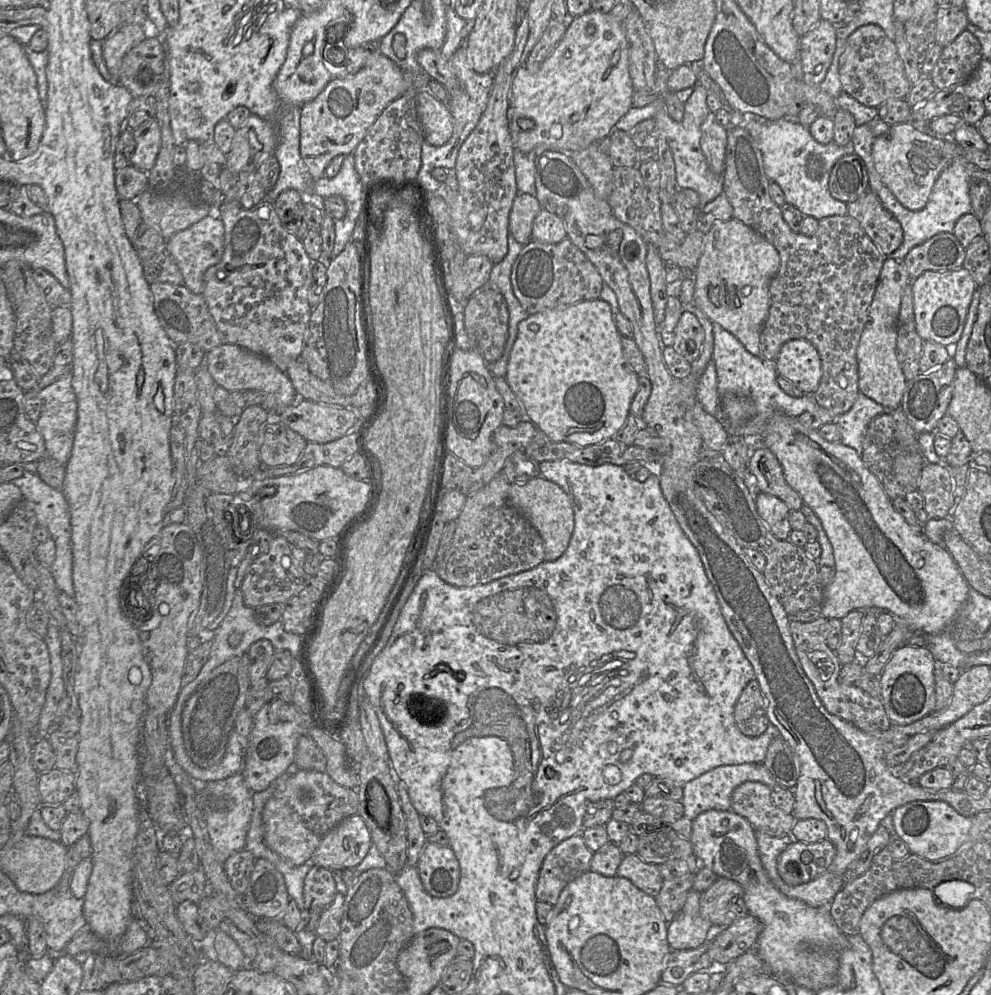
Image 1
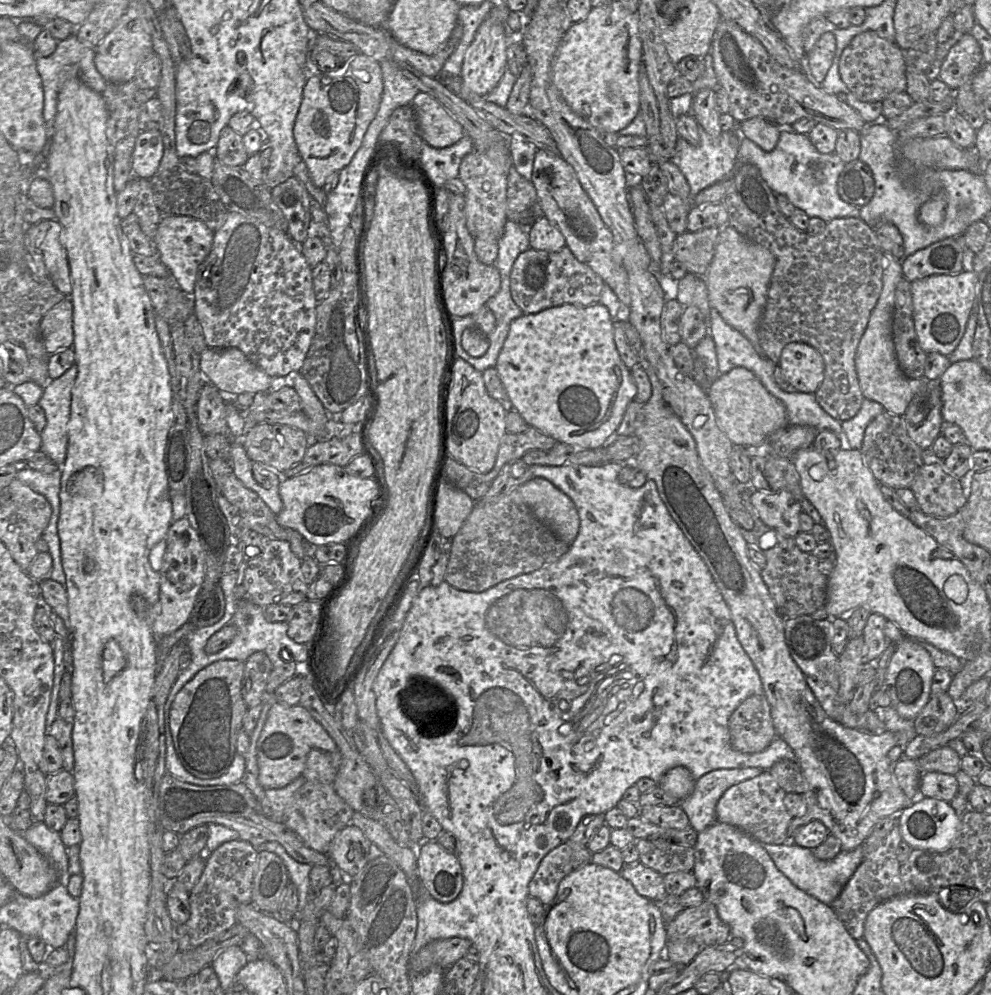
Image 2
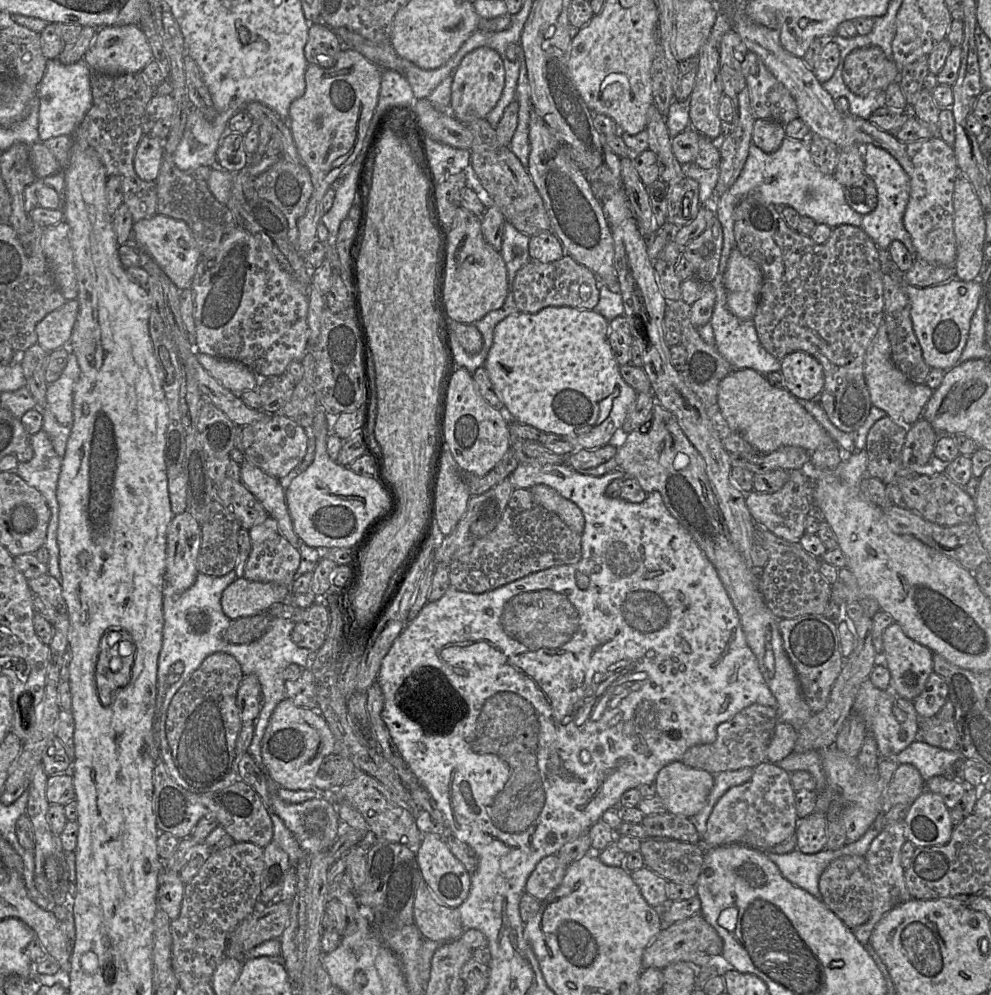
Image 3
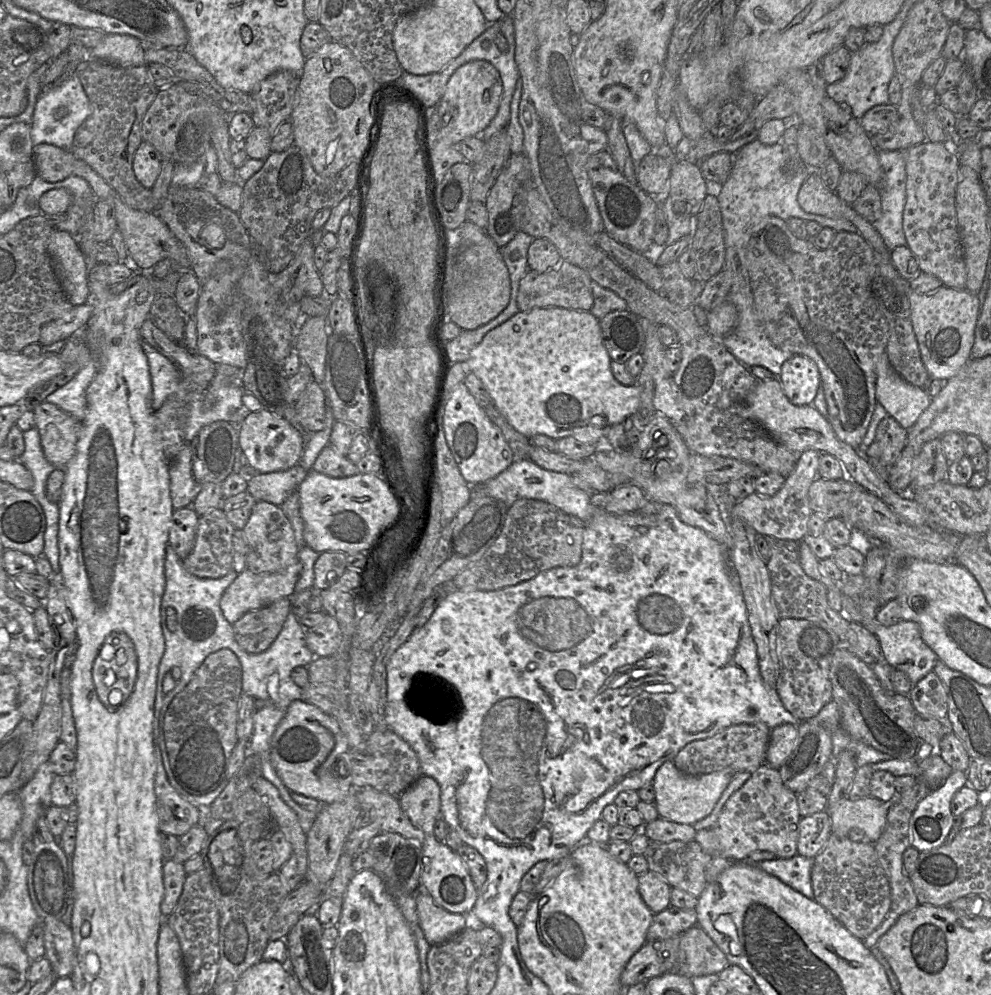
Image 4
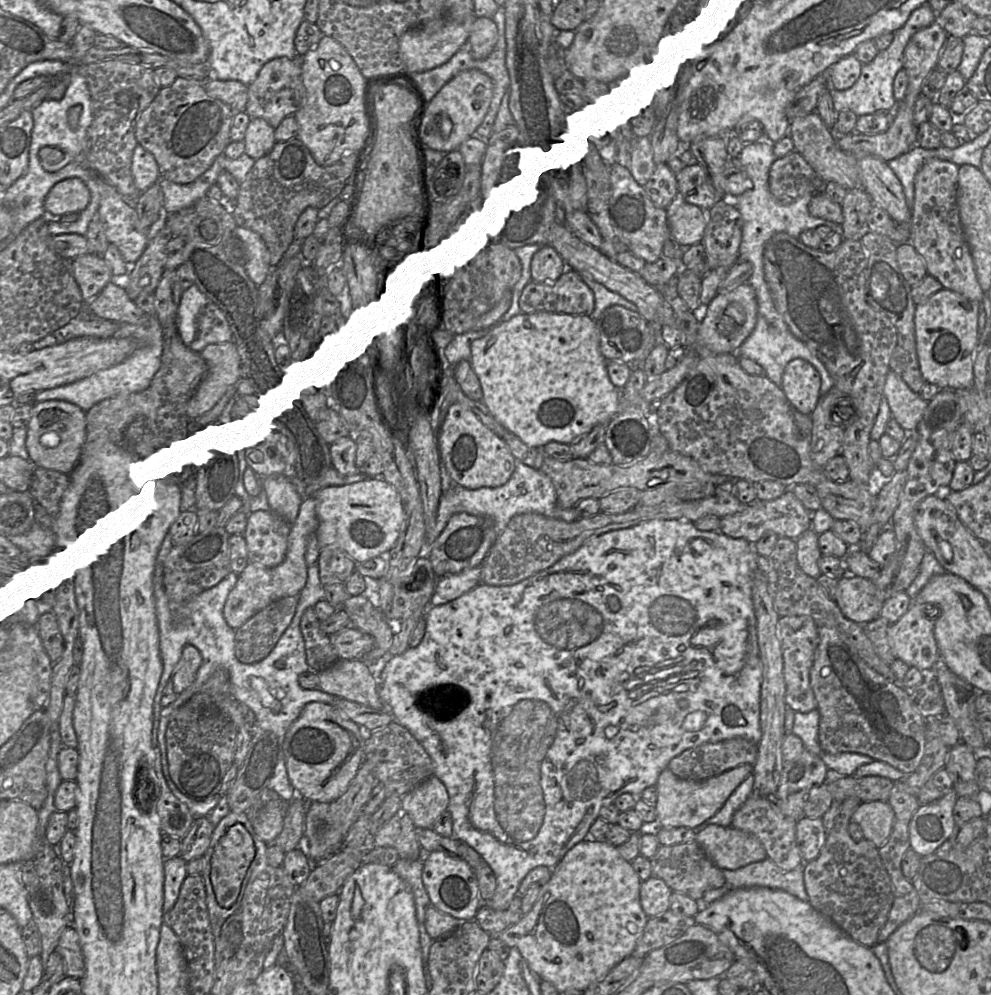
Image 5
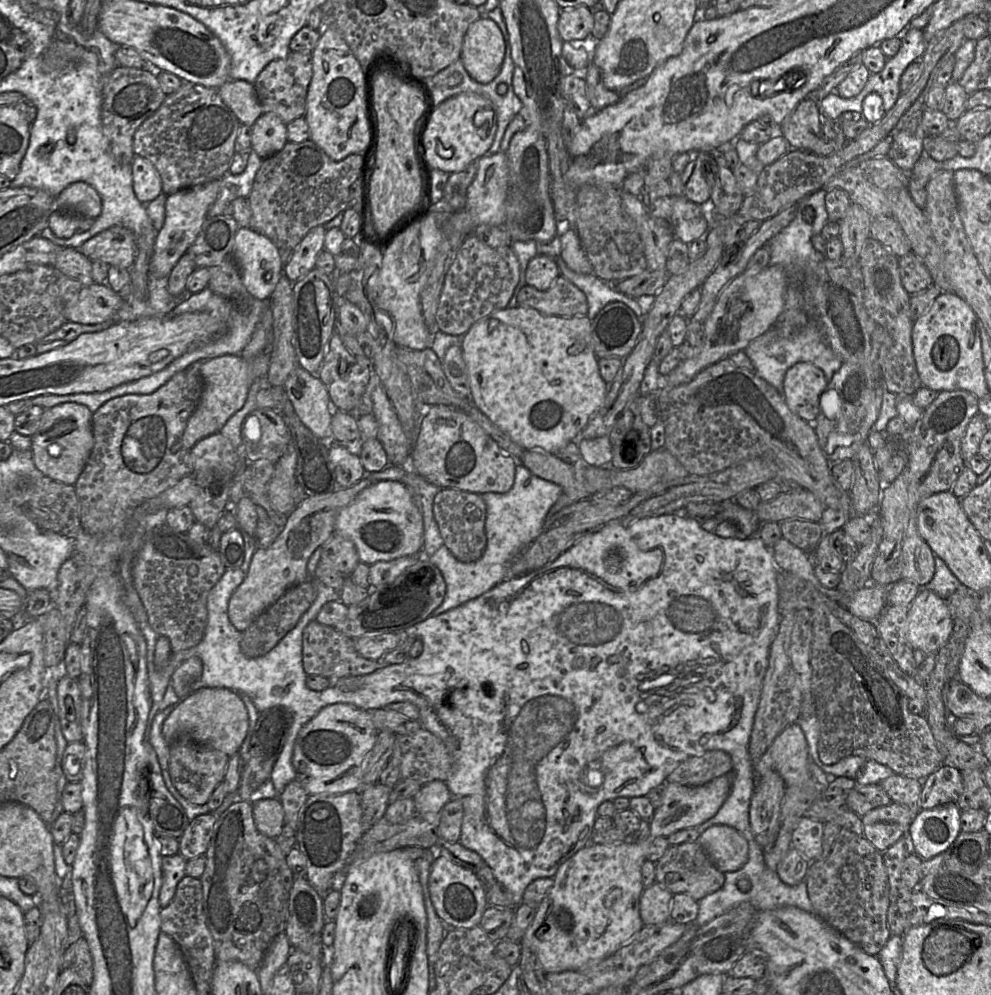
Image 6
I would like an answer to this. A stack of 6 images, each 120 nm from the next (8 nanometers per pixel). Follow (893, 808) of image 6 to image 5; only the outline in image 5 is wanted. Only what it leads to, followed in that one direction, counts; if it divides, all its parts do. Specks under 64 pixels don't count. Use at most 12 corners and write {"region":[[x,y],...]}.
{"region":[[888,801],[861,802],[850,822],[880,848],[895,821]]}

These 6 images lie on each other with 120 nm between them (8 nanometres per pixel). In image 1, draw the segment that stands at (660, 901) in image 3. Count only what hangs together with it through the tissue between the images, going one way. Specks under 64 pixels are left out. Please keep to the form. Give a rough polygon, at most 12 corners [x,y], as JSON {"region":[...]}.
{"region":[[624,855],[616,874],[653,897],[664,881],[658,866]]}

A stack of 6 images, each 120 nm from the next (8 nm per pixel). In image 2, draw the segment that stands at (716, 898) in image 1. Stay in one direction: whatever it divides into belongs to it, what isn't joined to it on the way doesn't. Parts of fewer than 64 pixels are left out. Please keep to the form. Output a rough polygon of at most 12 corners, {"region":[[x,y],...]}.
{"region":[[706,900],[667,923],[667,942],[691,939],[702,947],[731,938]]}

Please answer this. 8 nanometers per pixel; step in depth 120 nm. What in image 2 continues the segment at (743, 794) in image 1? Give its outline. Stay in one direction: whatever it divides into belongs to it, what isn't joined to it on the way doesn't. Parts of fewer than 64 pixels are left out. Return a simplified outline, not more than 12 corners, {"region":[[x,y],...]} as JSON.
{"region":[[769,770],[728,788],[718,822],[788,841],[792,816]]}

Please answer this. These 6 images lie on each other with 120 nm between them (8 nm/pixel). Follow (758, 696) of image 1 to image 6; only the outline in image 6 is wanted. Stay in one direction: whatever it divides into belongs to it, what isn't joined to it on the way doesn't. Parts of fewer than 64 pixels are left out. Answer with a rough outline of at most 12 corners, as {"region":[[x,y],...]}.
{"region":[[710,750],[681,762],[665,782],[698,787],[732,770]]}

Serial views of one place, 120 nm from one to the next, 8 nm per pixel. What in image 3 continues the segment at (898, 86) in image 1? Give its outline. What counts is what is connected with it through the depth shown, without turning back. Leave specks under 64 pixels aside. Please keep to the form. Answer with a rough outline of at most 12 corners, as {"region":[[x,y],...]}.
{"region":[[878,46],[845,59],[845,85],[858,96],[884,90],[900,70]]}

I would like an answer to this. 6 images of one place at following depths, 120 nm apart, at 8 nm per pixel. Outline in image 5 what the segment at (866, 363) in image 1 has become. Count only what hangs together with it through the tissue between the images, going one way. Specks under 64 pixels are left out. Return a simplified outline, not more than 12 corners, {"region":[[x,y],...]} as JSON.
{"region":[[893,371],[883,396],[892,417],[913,432],[928,402]]}

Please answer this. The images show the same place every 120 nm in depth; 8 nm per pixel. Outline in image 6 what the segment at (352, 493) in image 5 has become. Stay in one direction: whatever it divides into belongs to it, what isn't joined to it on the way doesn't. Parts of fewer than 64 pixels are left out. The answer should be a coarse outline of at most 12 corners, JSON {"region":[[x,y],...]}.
{"region":[[373,482],[339,512],[335,533],[367,565],[417,555],[412,492]]}

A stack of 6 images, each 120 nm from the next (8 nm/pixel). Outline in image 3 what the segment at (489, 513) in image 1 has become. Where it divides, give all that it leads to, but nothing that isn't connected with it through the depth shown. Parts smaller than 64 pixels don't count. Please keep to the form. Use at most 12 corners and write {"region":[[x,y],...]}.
{"region":[[516,488],[497,526],[450,563],[484,593],[577,563],[582,535]]}

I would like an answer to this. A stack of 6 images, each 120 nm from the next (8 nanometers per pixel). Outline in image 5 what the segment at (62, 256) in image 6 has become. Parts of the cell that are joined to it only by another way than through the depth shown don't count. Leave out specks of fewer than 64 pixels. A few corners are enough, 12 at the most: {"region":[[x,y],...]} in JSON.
{"region":[[95,254],[71,260],[85,304],[113,280],[106,261]]}

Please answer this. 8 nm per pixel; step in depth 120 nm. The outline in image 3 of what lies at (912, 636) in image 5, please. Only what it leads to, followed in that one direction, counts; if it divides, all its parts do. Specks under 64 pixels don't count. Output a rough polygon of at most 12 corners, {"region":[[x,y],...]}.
{"region":[[893,623],[883,632],[889,690],[913,701],[933,652]]}

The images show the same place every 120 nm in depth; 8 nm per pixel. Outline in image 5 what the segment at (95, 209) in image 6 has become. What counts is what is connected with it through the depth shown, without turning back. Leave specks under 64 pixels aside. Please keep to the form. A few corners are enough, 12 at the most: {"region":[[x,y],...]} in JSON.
{"region":[[79,178],[48,192],[48,217],[80,213],[91,194]]}

